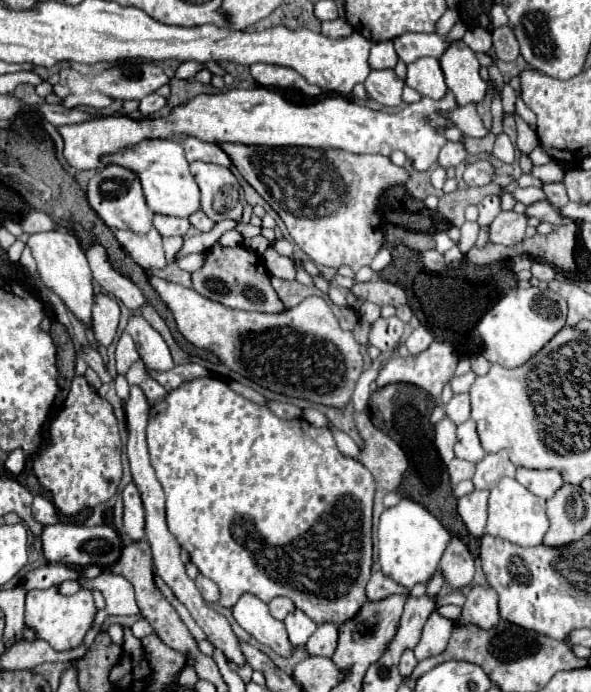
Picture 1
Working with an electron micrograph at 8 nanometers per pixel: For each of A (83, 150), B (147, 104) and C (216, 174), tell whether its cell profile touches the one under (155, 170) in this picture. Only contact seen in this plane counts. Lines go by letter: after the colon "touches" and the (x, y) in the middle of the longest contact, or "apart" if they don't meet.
A: touches (136, 144)
B: apart
C: touches (196, 184)

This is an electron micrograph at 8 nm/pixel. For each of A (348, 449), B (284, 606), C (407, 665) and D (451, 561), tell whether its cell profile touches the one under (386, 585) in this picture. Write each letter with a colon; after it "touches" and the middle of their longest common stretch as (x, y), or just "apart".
A: apart
B: apart
C: apart
D: apart

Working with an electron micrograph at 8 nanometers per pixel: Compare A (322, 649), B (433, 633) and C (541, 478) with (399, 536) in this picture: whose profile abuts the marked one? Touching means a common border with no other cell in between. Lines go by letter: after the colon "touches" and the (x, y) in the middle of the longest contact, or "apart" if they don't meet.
A: apart
B: apart
C: apart

